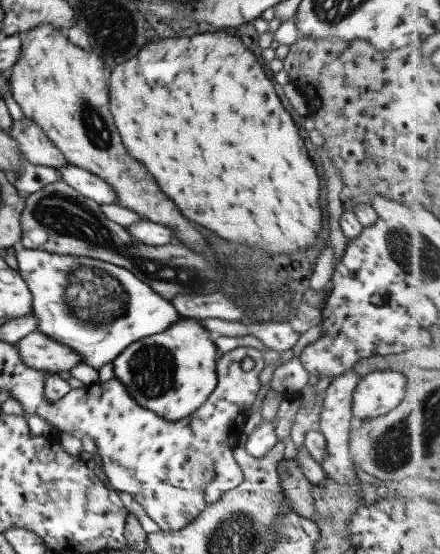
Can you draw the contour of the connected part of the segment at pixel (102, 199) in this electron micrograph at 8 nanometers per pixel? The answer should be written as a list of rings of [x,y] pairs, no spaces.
[[[71,165],[57,167],[56,172],[60,181],[72,187],[79,195],[91,199],[99,205],[116,204],[114,191],[101,177]]]

